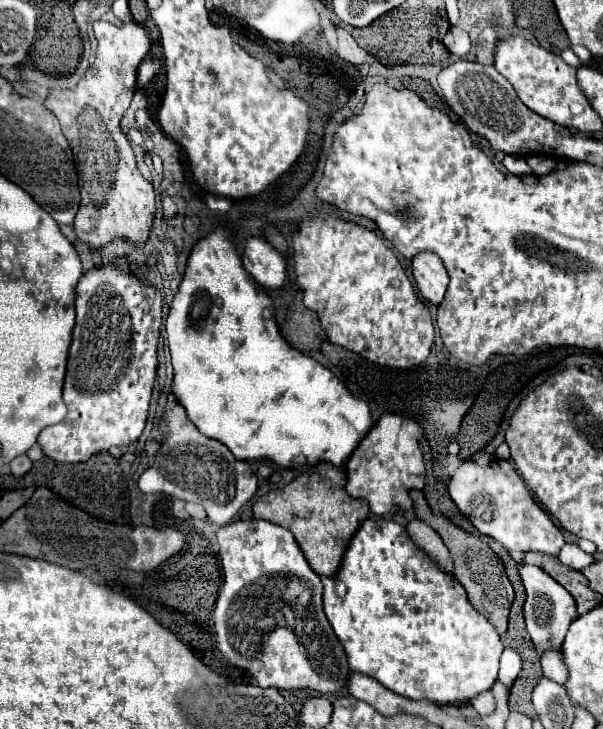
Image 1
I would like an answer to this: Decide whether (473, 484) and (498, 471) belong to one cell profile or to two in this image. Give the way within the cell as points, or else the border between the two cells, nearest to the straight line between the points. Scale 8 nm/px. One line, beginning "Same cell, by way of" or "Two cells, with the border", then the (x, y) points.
Same cell, by way of (498, 472)

